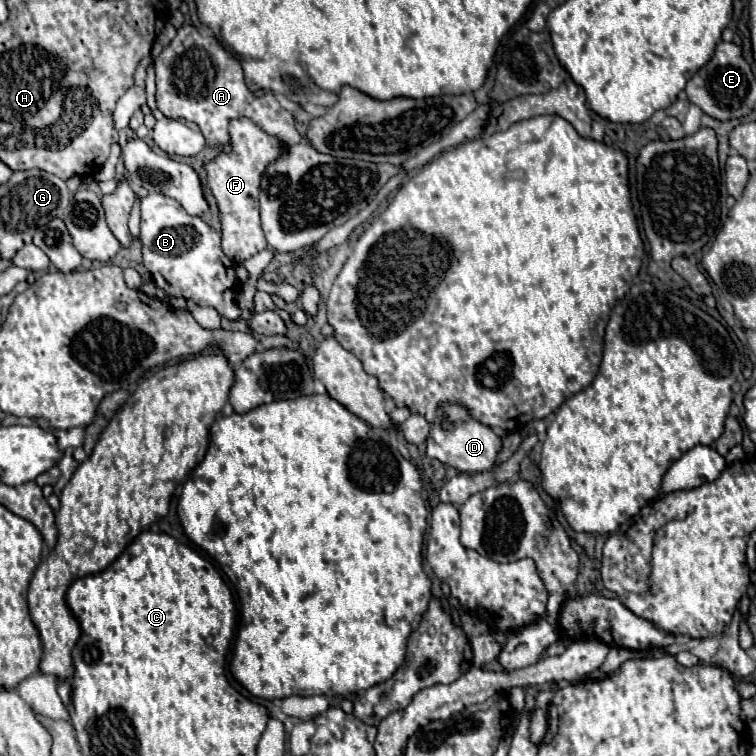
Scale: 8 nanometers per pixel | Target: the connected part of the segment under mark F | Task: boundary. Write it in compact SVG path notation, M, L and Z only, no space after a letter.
M238 118L230 122L230 140L232 152L220 152L214 160L206 164L208 184L212 194L218 200L220 214L222 214L222 250L224 254L240 264L246 258L252 258L256 252L268 248L264 232L260 228L258 212L258 190L260 178L266 166L282 154L282 142L274 136L260 130L248 118Z

